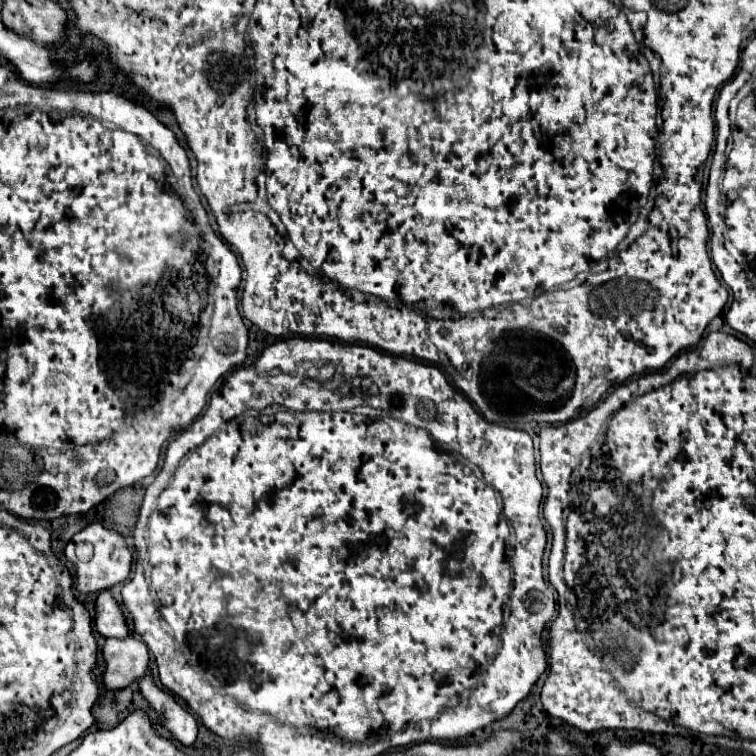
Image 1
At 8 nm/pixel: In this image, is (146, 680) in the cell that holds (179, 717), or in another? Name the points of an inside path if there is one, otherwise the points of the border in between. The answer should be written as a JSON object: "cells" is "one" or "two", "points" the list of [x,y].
{"cells":"one","points":[[164,698]]}

